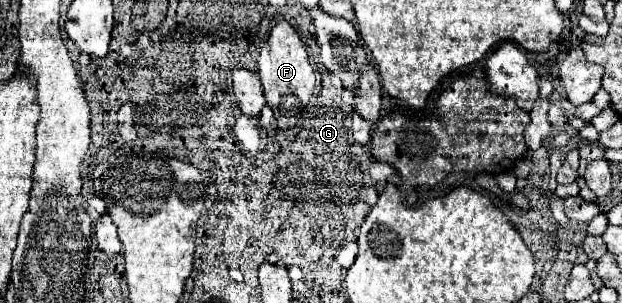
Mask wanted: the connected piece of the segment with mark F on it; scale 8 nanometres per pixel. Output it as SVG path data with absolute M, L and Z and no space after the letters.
M280 21L270 31L270 37L258 57L258 75L262 79L266 105L274 111L278 129L294 127L298 123L302 107L308 105L310 97L314 95L316 77L314 77L314 69L308 61L306 45L302 43L298 31L288 21Z

